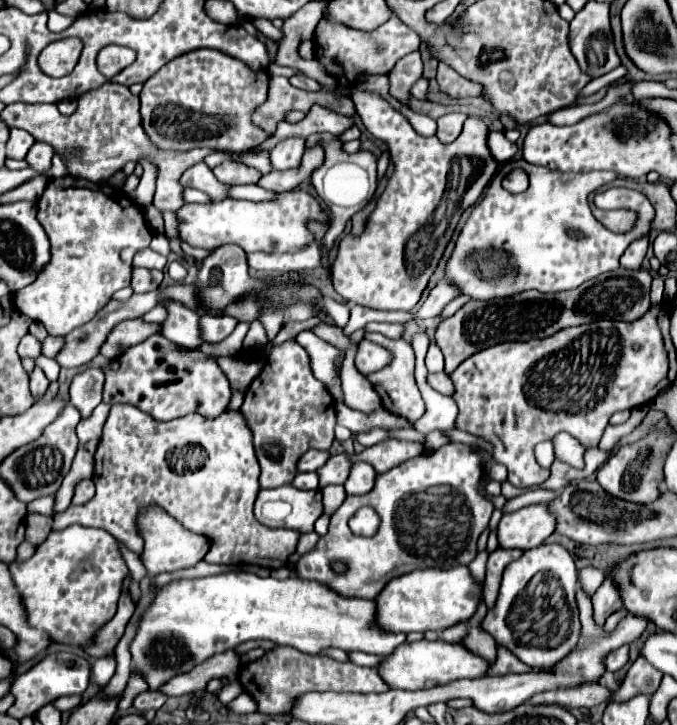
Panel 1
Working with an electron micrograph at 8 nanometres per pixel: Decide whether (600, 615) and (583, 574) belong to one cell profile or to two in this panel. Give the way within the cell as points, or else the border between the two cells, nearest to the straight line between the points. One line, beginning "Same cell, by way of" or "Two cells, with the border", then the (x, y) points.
Two cells, with the border (591, 598), (592, 595), (602, 586), (602, 583), (605, 581), (605, 578)

